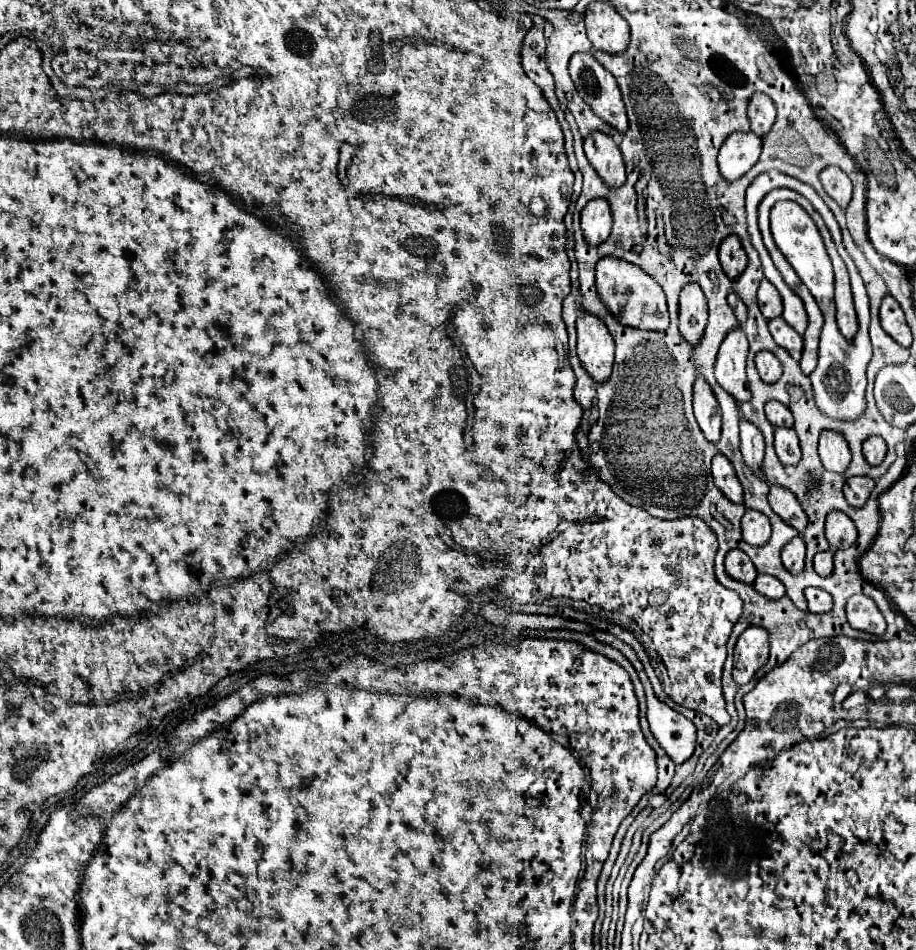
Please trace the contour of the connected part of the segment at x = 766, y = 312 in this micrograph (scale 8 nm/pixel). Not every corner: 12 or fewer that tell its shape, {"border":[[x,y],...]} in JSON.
{"border":[[768,279],[758,289],[758,305],[768,321],[782,315],[780,293]]}

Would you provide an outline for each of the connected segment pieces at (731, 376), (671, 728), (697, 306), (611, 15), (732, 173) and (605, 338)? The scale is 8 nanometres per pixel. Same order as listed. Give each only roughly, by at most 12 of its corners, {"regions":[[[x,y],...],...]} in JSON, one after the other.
{"regions":[[[726,335],[714,363],[716,381],[738,403],[752,399],[748,341]],[[594,629],[634,665],[646,691],[650,731],[676,765],[694,753],[696,727],[654,695],[628,643]],[[698,285],[680,293],[678,331],[694,349],[706,329],[708,307]],[[610,3],[586,9],[594,49],[620,55],[630,43],[628,23]],[[732,133],[720,147],[718,167],[736,181],[756,165],[762,139]],[[598,317],[576,321],[578,359],[596,381],[608,381],[614,341]]]}

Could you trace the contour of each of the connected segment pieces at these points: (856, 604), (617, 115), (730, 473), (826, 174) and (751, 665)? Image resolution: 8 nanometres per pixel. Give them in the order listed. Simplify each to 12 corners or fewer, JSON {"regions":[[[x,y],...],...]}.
{"regions":[[[866,595],[846,603],[850,627],[872,635],[886,631],[876,603]],[[590,53],[570,59],[584,103],[616,131],[628,131],[614,77]],[[724,455],[712,459],[714,485],[732,501],[744,503],[742,485]],[[838,167],[820,173],[824,191],[844,209],[852,183]],[[748,627],[734,647],[734,681],[746,685],[768,661],[768,633]]]}

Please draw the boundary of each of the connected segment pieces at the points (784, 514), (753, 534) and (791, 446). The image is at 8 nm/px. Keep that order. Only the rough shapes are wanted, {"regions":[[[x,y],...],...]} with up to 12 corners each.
{"regions":[[[770,485],[768,503],[786,525],[802,533],[808,515],[796,495]],[[746,509],[742,539],[748,545],[766,545],[770,521],[764,513]],[[776,429],[774,447],[782,465],[798,465],[802,451],[794,429]]]}

